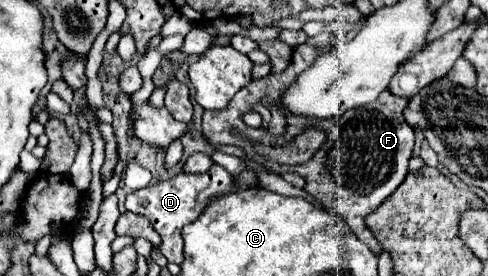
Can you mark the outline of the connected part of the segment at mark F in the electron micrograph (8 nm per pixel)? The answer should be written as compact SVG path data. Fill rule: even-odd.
M384 90L376 102L348 110L340 118L324 120L320 130L326 132L326 142L306 164L280 164L280 172L296 172L306 178L304 190L346 220L354 234L376 254L380 254L380 242L374 240L372 232L364 226L364 216L378 208L408 174L408 160L414 148L414 130L404 120L402 112L406 106L406 98Z

